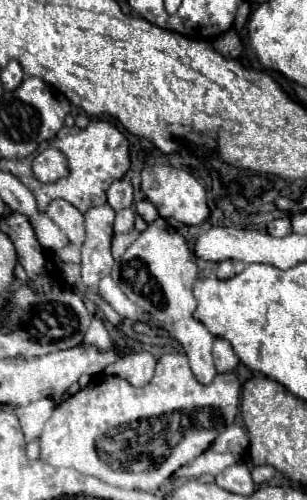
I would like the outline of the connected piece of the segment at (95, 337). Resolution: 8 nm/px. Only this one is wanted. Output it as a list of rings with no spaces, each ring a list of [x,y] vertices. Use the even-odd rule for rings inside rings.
[[[92,313],[92,323],[84,335],[84,343],[90,343],[90,345],[96,345],[100,349],[106,349],[106,347],[112,347],[112,339],[108,335],[108,329],[104,325],[104,319],[98,315],[98,313]]]

